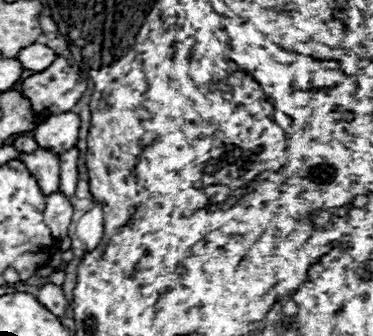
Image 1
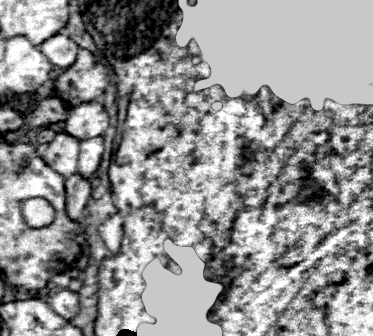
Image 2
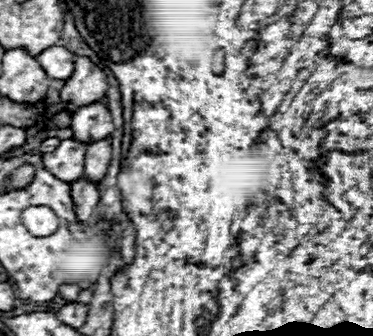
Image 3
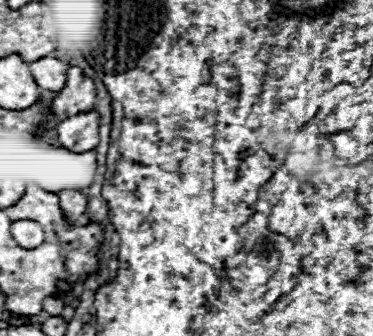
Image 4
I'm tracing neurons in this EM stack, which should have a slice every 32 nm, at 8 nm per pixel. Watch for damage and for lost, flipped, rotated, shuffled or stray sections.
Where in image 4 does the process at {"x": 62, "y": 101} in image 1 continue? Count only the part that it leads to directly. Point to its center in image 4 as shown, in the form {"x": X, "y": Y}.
{"x": 80, "y": 94}

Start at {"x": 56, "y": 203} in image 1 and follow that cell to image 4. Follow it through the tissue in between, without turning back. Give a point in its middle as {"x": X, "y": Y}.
{"x": 74, "y": 202}

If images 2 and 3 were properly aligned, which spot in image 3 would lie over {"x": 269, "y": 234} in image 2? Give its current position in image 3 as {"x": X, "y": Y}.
{"x": 279, "y": 232}

